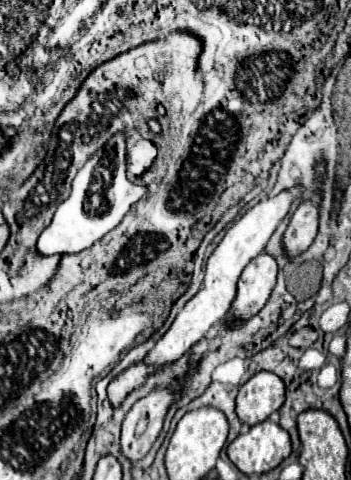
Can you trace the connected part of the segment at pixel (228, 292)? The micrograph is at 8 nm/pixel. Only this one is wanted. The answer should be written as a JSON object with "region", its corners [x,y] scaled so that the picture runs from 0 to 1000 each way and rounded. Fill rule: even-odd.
{"region":[[[843,383],[821,396],[803,396],[786,408],[752,408],[735,425],[724,425],[712,438],[701,438],[638,488],[638,496],[627,500],[627,508],[610,517],[610,525],[598,529],[598,538],[587,542],[587,575],[581,588],[564,604],[564,613],[553,613],[524,642],[507,650],[501,667],[490,671],[490,679],[479,683],[479,692],[439,717],[439,725],[416,738],[416,746],[393,758],[376,758],[370,767],[348,771],[336,783],[319,788],[319,796],[308,800],[302,817],[308,817],[308,833],[319,850],[336,850],[348,842],[348,833],[387,808],[416,800],[416,788],[450,771],[462,771],[479,758],[496,758],[507,746],[519,746],[558,713],[570,713],[581,704],[581,696],[615,675],[627,671],[650,646],[655,633],[672,617],[672,588],[689,571],[689,563],[707,554],[707,546],[718,538],[729,538],[741,525],[752,525],[758,504],[769,500],[769,492],[781,488],[786,471],[803,463],[803,454],[821,446],[826,429],[838,417],[849,417],[866,400],[860,383]]]}

